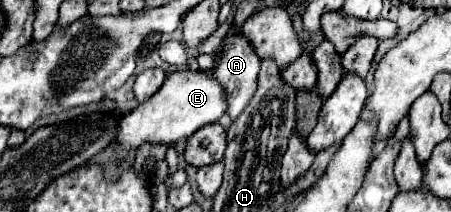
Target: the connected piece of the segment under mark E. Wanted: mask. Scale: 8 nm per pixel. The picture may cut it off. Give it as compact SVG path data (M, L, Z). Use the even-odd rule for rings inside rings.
M174 71L166 77L162 89L148 101L136 105L122 121L120 135L116 141L122 145L120 159L126 157L130 149L138 149L142 143L174 143L180 139L188 139L194 131L208 123L220 121L222 115L228 113L228 99L224 95L224 87L212 75L212 71Z

